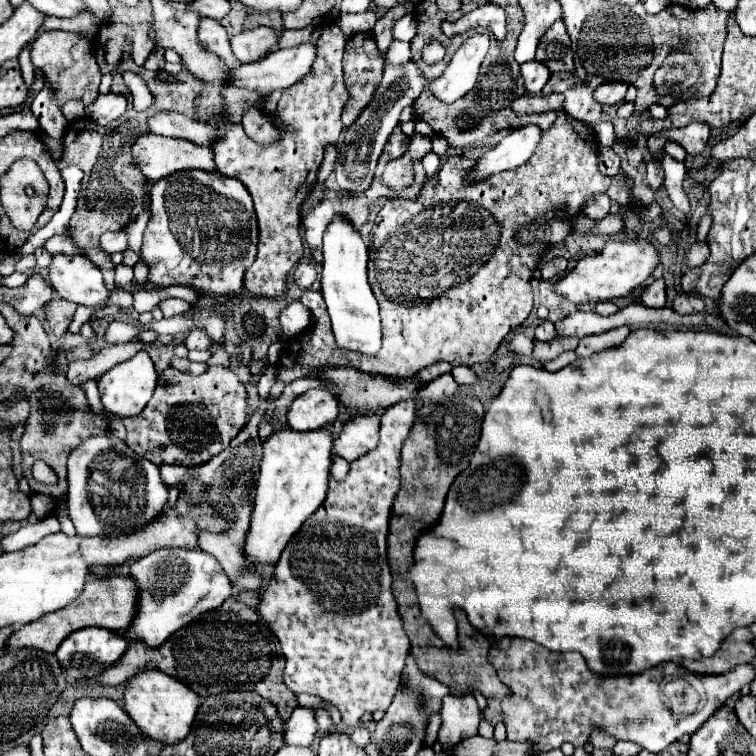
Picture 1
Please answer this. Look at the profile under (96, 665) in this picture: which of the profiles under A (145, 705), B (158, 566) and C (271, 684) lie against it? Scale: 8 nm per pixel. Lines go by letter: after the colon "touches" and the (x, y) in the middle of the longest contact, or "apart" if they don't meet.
A: apart
B: touches (124, 637)
C: touches (105, 669)

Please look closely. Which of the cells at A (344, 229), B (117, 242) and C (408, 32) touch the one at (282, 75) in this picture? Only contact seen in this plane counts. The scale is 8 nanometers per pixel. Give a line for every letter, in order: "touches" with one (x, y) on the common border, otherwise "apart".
A: apart
B: apart
C: apart

